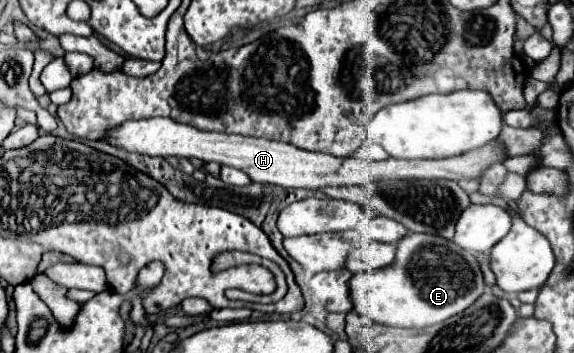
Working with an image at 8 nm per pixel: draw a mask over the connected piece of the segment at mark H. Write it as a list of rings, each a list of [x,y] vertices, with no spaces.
[[[147,118],[147,120],[127,120],[119,126],[113,126],[105,132],[103,138],[107,144],[115,148],[123,148],[127,152],[137,152],[145,156],[185,156],[185,158],[199,158],[203,162],[219,162],[233,168],[243,170],[253,182],[267,182],[279,186],[293,186],[293,188],[325,188],[325,186],[367,186],[377,184],[383,180],[461,180],[461,178],[477,178],[481,172],[505,160],[505,152],[497,140],[491,144],[467,152],[463,156],[447,158],[447,160],[397,160],[387,158],[381,162],[365,162],[355,156],[339,158],[331,154],[317,154],[309,150],[295,148],[285,142],[265,140],[265,138],[247,138],[237,134],[221,134],[221,132],[203,132],[189,124],[175,122],[171,118]]]

